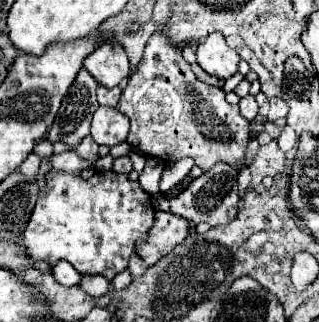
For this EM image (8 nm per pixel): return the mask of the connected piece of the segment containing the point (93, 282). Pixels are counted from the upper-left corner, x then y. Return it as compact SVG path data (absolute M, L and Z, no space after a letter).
M83 275L79 287L87 291L91 297L101 297L109 291L109 281L101 275Z

